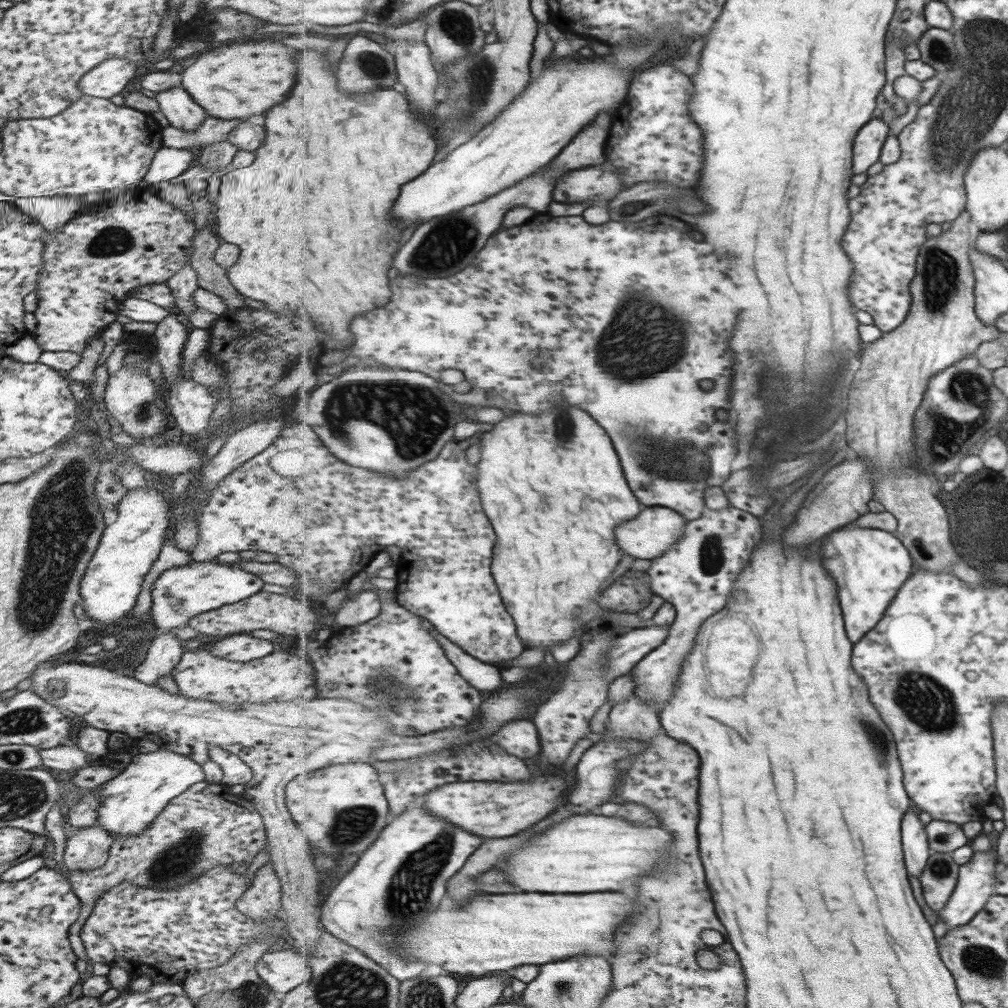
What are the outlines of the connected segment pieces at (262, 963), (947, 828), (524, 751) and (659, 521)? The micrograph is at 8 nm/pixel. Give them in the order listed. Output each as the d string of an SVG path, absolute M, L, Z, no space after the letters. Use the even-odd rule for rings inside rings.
M279 949L276 952L264 953L256 962L255 969L259 978L263 981L263 984L268 986L271 993L283 995L289 990L294 989L297 985L303 982L311 982L313 978L314 970L311 970L311 956L301 956L301 954L293 954L289 950Z
M932 819L926 825L926 831L930 840L930 848L936 852L953 853L965 846L967 842L959 823Z
M519 720L505 726L497 734L493 734L491 740L517 758L535 758L535 754L539 754L543 749L539 730L536 724L529 720Z
M645 506L643 514L639 515L637 520L623 522L623 526L619 526L619 546L623 546L623 552L635 559L645 558L651 561L663 556L675 544L678 544L686 534L687 525L688 520L675 510L664 506L653 506L653 508Z

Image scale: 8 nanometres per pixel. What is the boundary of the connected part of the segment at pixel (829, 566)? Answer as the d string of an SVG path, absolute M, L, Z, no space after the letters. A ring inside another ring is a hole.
M846 525L835 534L829 534L822 544L822 563L835 582L839 582L840 606L843 606L846 631L853 644L861 641L881 622L899 588L913 572L914 558L901 542L896 534L885 530Z

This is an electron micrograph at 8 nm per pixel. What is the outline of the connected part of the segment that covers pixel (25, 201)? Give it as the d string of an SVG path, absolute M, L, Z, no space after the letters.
M14 198L15 206L23 214L31 210L31 214L46 232L54 232L61 228L68 220L77 216L80 200L78 198Z

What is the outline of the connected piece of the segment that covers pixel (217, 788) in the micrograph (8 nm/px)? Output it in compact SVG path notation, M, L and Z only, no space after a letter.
M207 781L197 782L189 786L181 794L172 798L159 811L159 814L146 826L142 833L135 837L116 836L112 839L106 861L95 870L74 870L69 871L68 881L75 896L80 902L78 917L71 923L68 929L68 942L71 951L77 959L87 962L87 956L83 950L84 946L80 940L80 931L85 919L89 916L95 901L112 886L123 881L129 881L132 885L151 887L152 889L172 889L176 886L183 886L191 882L197 875L213 867L231 867L237 872L247 870L251 859L264 846L266 848L266 836L261 815L251 806L249 802L235 804L229 802L223 794L226 787L221 783L208 783Z

